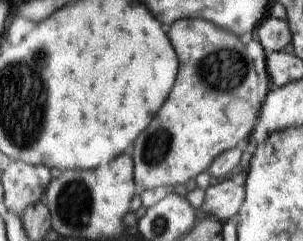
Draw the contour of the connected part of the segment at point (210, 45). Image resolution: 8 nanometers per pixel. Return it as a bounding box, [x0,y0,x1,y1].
[134,18,258,190]

